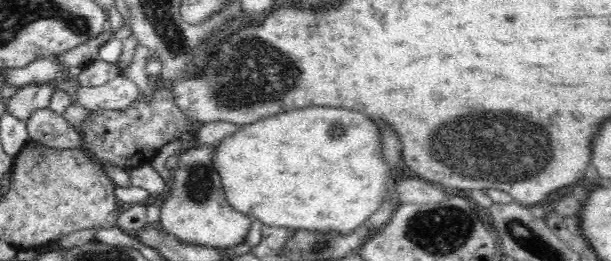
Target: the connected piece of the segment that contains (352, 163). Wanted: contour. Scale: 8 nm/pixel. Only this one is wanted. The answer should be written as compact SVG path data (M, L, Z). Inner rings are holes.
M310 106L290 110L243 125L223 139L213 157L228 203L240 214L260 220L268 226L298 230L333 230L348 234L369 218L388 200L395 203L390 165L382 159L382 136L366 114L356 110L338 110Z

